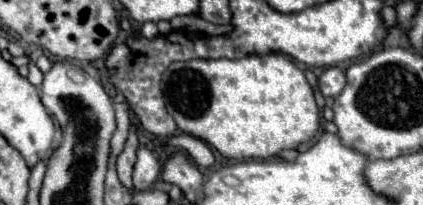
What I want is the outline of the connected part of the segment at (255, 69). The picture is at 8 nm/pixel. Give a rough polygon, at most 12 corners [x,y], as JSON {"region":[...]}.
{"region":[[284,54],[172,62],[166,110],[226,158],[320,128]]}

